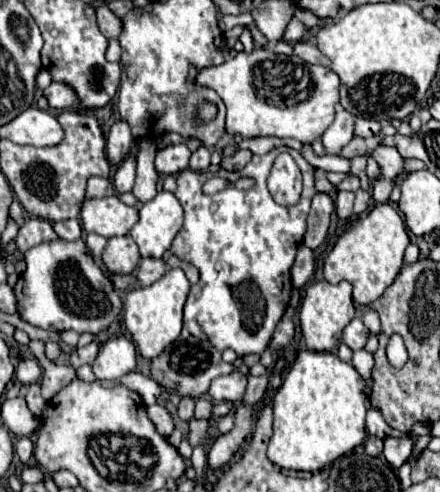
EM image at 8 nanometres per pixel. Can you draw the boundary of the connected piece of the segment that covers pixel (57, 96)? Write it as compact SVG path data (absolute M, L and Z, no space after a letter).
M52 83L48 89L44 89L44 97L48 99L50 107L54 109L76 109L78 107L78 95L68 83Z

